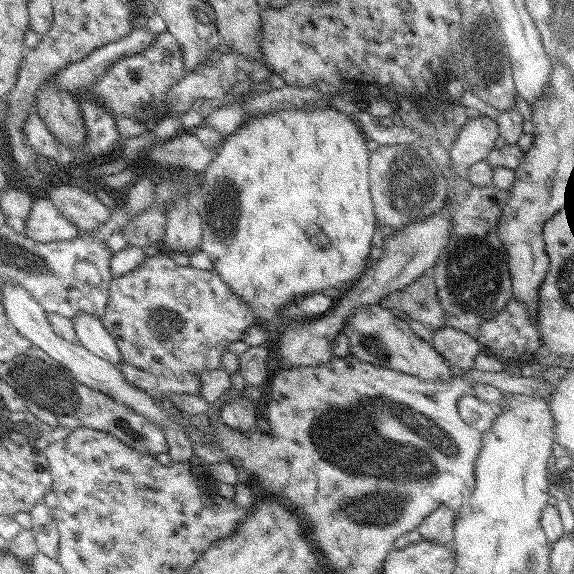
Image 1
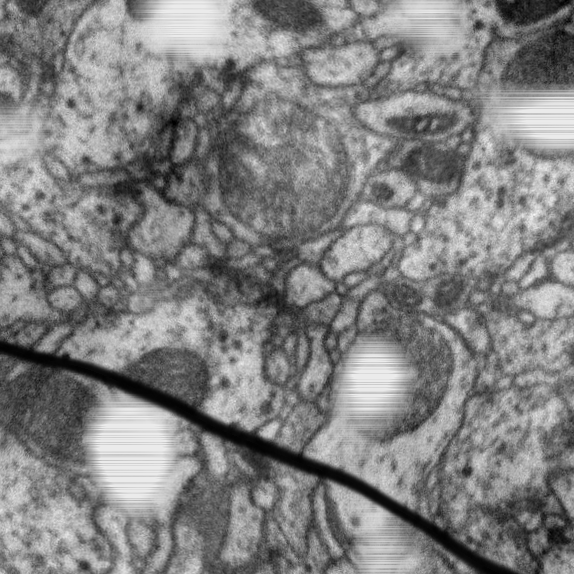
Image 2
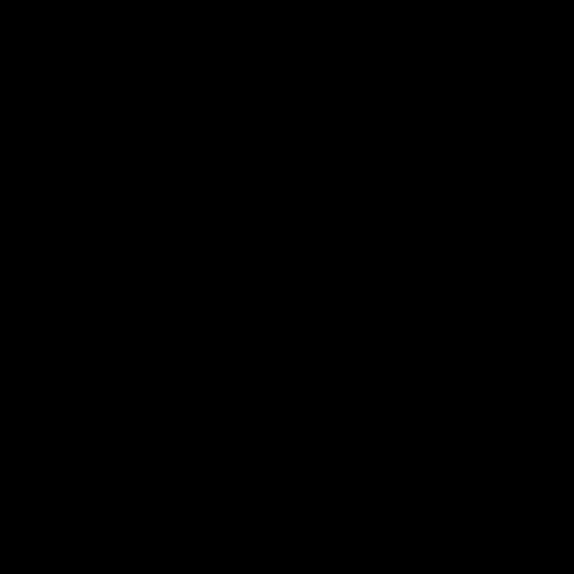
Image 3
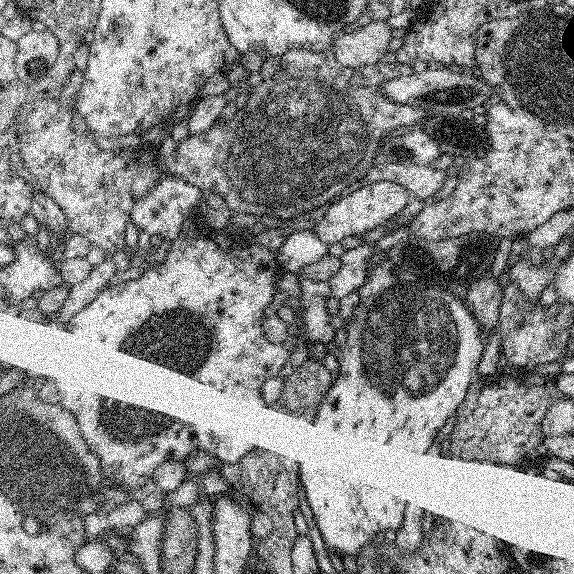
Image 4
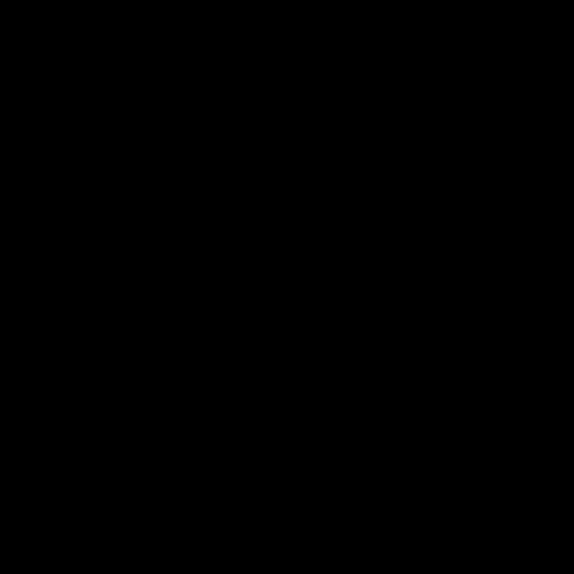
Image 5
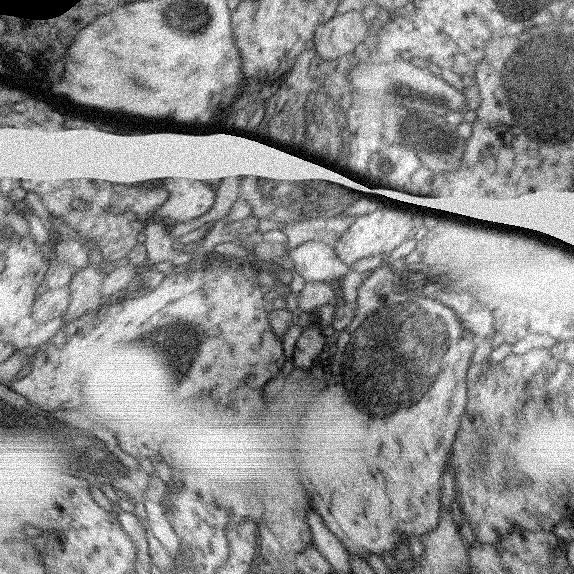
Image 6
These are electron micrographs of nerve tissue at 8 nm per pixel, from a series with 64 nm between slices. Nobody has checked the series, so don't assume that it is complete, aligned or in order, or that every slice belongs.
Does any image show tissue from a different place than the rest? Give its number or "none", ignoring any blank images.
1

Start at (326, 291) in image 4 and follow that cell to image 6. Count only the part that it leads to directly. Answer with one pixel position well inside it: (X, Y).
(311, 342)

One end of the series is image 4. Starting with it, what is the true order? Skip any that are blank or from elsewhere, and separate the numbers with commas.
4, 2, 6

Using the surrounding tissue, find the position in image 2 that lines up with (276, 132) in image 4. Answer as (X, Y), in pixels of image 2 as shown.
(260, 158)

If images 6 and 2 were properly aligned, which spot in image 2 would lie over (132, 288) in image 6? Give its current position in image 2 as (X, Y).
(131, 305)

